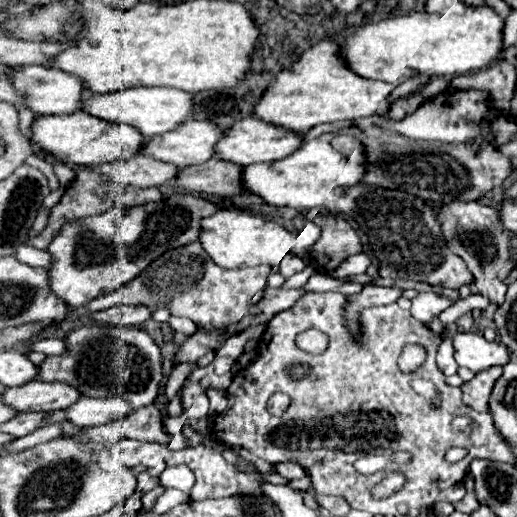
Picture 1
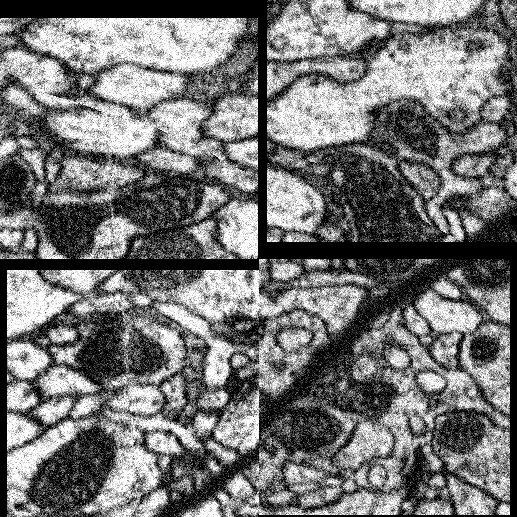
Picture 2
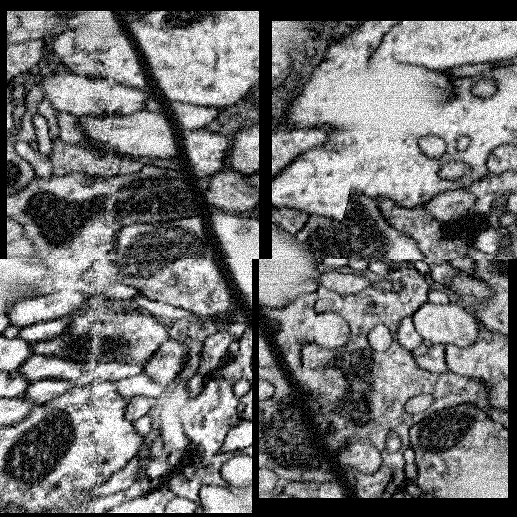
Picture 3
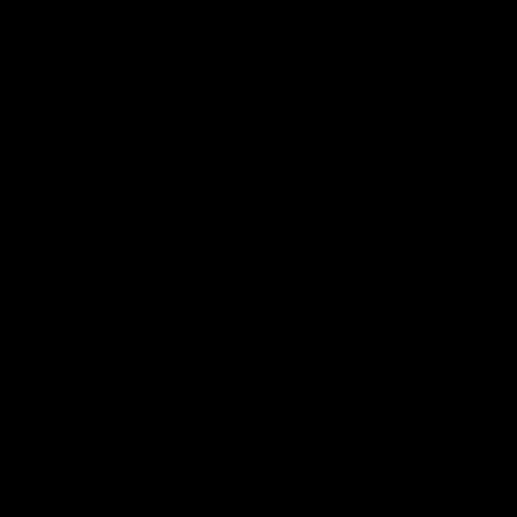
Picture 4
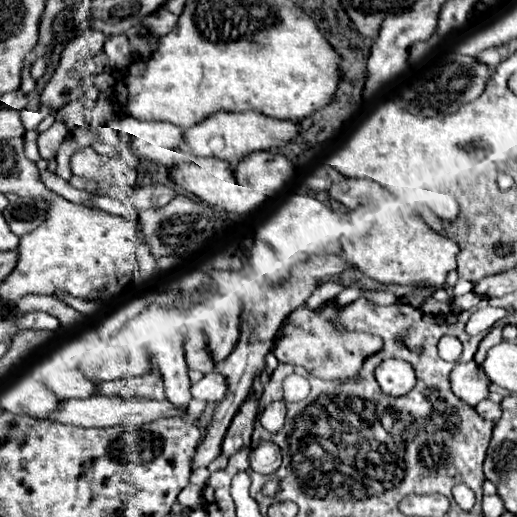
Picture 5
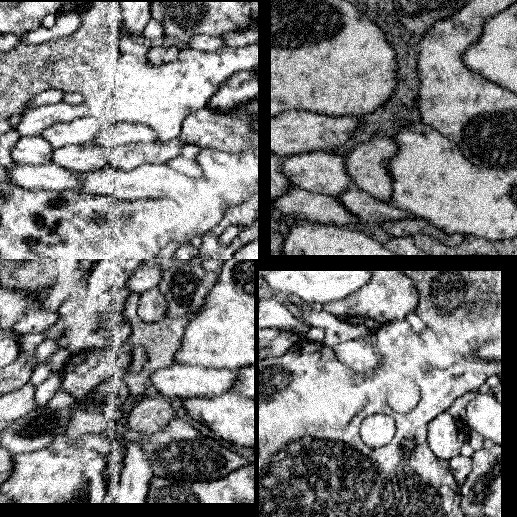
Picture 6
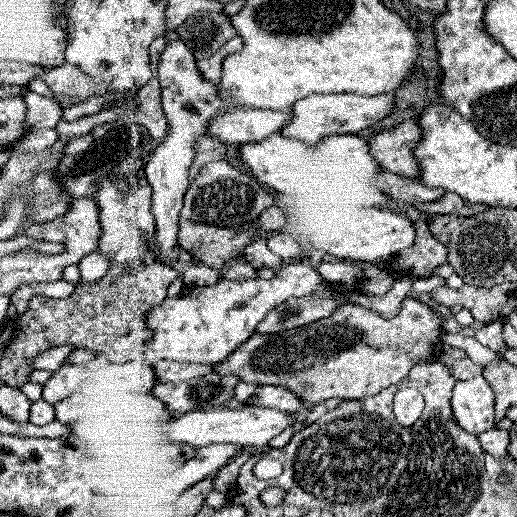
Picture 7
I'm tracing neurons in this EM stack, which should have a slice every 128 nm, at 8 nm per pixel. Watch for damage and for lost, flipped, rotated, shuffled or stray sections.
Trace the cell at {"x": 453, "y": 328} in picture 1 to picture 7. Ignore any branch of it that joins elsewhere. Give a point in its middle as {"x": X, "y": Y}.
{"x": 473, "y": 401}

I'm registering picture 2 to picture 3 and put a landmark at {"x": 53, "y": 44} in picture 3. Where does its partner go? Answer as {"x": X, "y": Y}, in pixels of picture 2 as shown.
{"x": 28, "y": 28}

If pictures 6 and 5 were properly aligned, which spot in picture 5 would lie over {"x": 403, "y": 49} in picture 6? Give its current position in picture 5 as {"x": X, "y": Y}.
{"x": 368, "y": 51}

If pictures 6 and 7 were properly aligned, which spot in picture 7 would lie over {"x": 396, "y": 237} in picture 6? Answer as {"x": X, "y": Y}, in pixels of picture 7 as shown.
{"x": 402, "y": 216}

